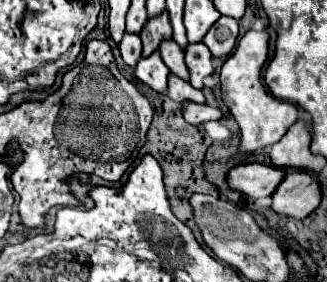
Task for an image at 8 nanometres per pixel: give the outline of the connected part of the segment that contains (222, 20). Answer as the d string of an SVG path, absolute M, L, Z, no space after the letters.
M220 16L206 32L202 42L210 48L214 56L228 56L236 46L236 38L238 38L238 22L234 18Z

